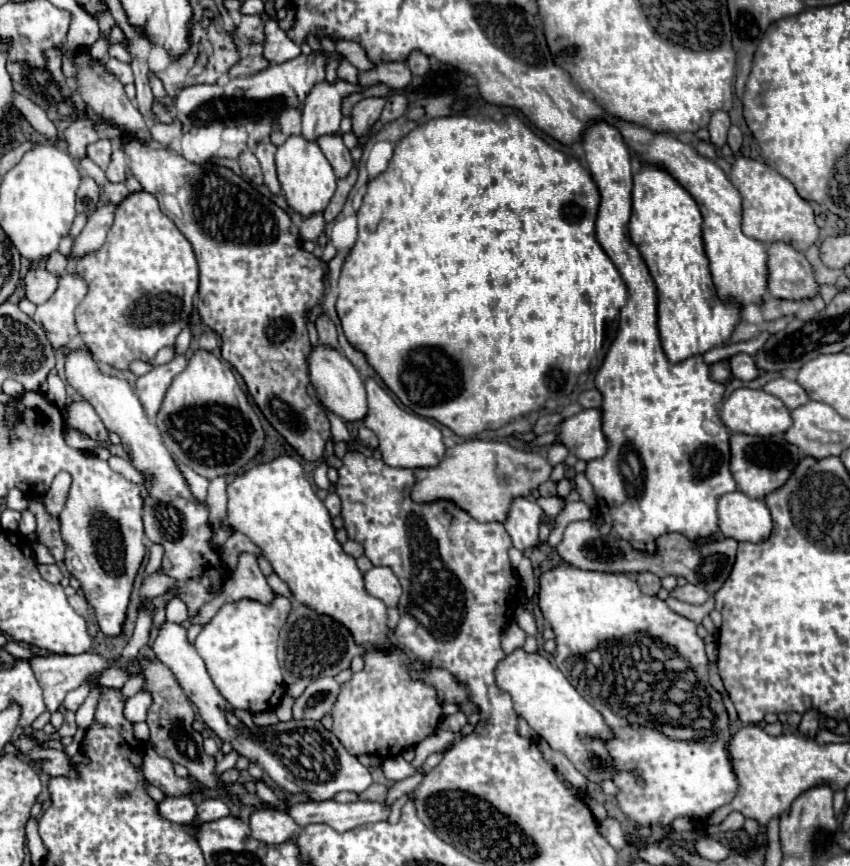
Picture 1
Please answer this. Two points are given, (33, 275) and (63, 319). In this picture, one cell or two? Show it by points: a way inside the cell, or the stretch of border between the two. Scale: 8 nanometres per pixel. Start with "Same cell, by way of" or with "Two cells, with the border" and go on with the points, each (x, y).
Two cells, with the border (37, 305), (47, 302), (52, 297), (52, 294), (56, 292), (60, 281), (59, 276)

